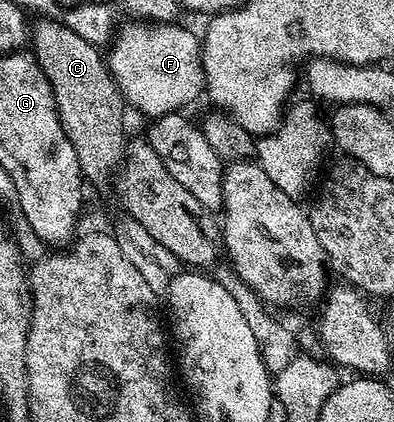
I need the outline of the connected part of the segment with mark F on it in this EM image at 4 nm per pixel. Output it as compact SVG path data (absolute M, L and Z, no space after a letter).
M130 21L122 28L117 28L112 42L109 44L108 62L110 72L120 89L125 106L135 107L142 115L157 117L167 115L173 111L181 112L182 107L194 103L198 98L203 98L206 78L202 68L202 44L197 34L193 35L186 27L177 27L177 22L149 22Z

